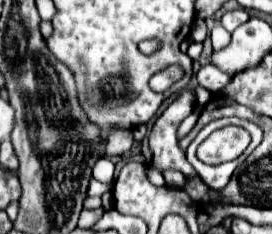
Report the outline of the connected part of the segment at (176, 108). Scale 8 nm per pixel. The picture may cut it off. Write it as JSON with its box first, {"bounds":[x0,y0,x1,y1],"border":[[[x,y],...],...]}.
{"bounds":[149,90,197,176],"border":[[[183,90],[179,98],[157,118],[155,126],[149,134],[149,146],[153,150],[153,166],[157,170],[173,168],[183,172],[185,176],[195,176],[197,172],[187,162],[185,152],[179,148],[177,142],[177,128],[179,124],[193,112],[195,94],[191,90]]]}

